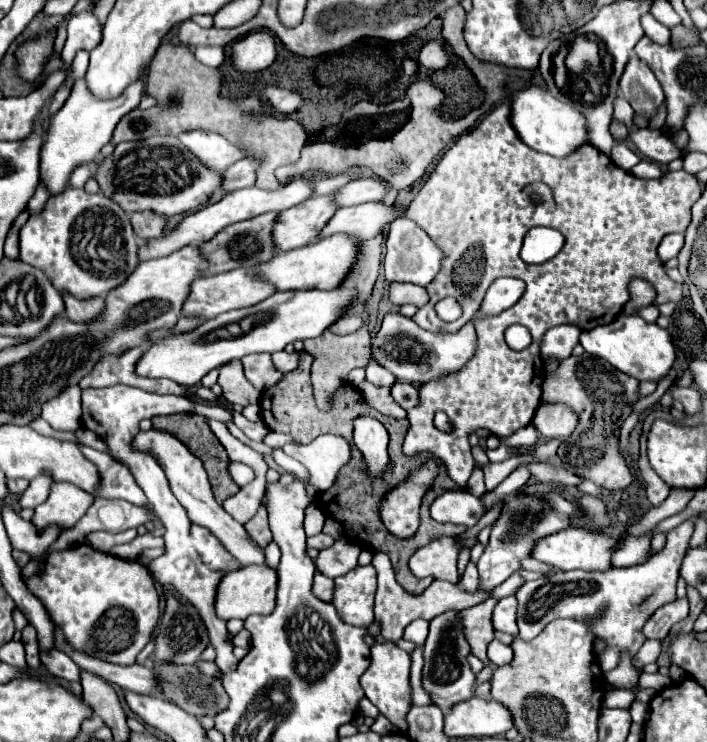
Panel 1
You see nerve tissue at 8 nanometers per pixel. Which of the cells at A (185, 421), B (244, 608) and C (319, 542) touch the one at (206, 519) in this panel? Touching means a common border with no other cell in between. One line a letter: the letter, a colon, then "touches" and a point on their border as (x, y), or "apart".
A: touches (193, 455)
B: touches (253, 563)
C: apart

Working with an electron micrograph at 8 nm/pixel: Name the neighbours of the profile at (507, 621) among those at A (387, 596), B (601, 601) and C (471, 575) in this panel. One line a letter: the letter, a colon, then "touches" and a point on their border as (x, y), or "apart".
A: touches (505, 596)
B: touches (516, 613)
C: apart

